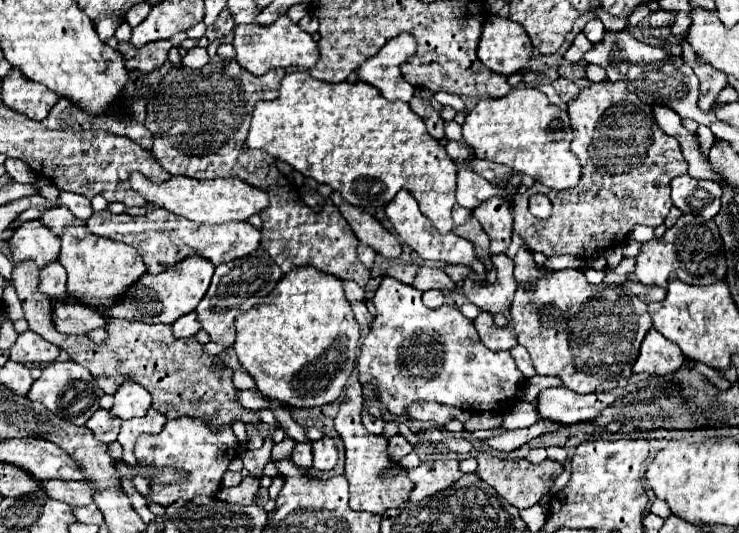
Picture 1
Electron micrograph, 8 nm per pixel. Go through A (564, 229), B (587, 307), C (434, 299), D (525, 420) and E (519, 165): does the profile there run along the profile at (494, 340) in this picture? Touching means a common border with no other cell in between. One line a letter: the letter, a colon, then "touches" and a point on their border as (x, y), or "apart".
A: apart
B: touches (514, 332)
C: apart
D: apart
E: apart

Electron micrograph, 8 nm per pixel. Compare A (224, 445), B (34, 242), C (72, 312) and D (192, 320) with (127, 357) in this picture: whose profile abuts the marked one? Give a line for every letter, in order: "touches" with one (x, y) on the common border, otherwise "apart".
A: touches (190, 418)
B: touches (28, 262)
C: touches (56, 329)
D: touches (177, 336)

